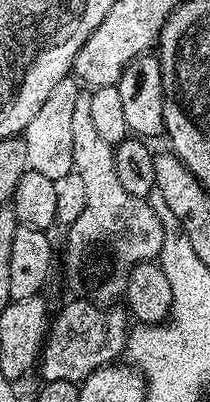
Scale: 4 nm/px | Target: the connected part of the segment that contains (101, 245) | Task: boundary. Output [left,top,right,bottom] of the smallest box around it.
[60,93,165,305]

